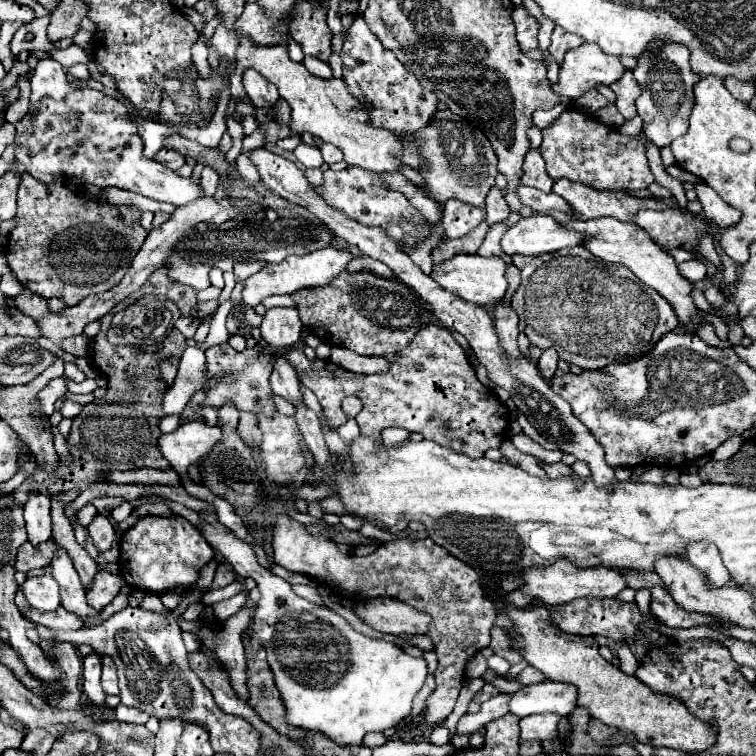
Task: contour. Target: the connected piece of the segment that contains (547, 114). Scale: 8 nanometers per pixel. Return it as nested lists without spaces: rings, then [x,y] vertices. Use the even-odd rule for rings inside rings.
[[[558,103],[558,105],[554,105],[552,109],[548,109],[548,111],[536,111],[536,113],[532,113],[532,123],[538,127],[538,129],[544,129],[544,127],[548,127],[556,117],[560,117],[560,113],[562,111],[566,111],[570,105],[562,105],[562,103]]]

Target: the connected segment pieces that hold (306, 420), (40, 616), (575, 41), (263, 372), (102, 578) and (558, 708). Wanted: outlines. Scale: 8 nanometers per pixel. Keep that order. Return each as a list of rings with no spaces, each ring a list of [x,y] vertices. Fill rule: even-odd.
[[[298,405],[296,407],[296,421],[298,421],[298,427],[300,427],[302,435],[304,435],[306,445],[310,447],[312,455],[316,457],[316,463],[320,467],[324,467],[328,463],[330,451],[328,451],[328,445],[324,443],[320,421],[318,421],[316,413],[312,409],[308,409],[306,405]]]
[[[26,607],[26,609],[22,609],[22,615],[28,617],[32,623],[38,623],[38,625],[44,625],[50,629],[70,631],[70,629],[82,629],[84,627],[84,619],[66,611],[64,607],[58,607],[56,611],[50,611],[50,613],[42,613],[42,611],[36,611],[32,607]]]
[[[554,27],[554,33],[552,33],[552,43],[550,43],[550,53],[554,57],[556,63],[560,63],[564,59],[564,53],[568,49],[574,49],[574,47],[580,47],[584,43],[582,37],[574,35],[574,33],[568,33],[564,31],[562,27]]]
[[[228,343],[214,345],[206,349],[206,399],[202,401],[204,407],[220,409],[228,403],[234,403],[240,411],[252,411],[256,415],[274,417],[274,401],[272,401],[272,389],[270,389],[270,373],[274,365],[274,354],[262,347],[234,351]]]
[[[98,571],[92,589],[88,591],[88,605],[92,605],[96,611],[102,611],[120,591],[122,578],[120,575],[110,575],[106,571]]]
[[[542,681],[538,685],[528,685],[516,691],[510,699],[510,713],[518,717],[536,715],[536,713],[558,713],[566,717],[576,707],[578,689],[570,683]]]

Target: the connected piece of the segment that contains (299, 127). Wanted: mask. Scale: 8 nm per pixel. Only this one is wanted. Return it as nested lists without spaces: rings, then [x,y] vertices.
[[[238,37],[240,47],[236,51],[236,69],[230,77],[232,83],[232,97],[239,98],[242,102],[252,102],[248,99],[242,85],[242,73],[246,69],[256,69],[260,71],[270,83],[274,83],[280,91],[280,97],[288,101],[294,113],[294,123],[290,121],[290,129],[296,131],[298,135],[308,131],[316,137],[320,137],[326,143],[336,145],[344,153],[344,161],[348,165],[356,165],[366,171],[382,173],[382,171],[398,171],[402,161],[398,161],[398,149],[402,149],[402,141],[394,137],[394,133],[388,133],[384,129],[372,129],[368,127],[366,119],[368,113],[364,113],[358,105],[356,99],[350,97],[348,87],[344,85],[342,79],[320,79],[314,77],[312,73],[306,71],[302,63],[294,63],[288,57],[288,43],[278,43],[278,45],[252,45],[248,37]]]

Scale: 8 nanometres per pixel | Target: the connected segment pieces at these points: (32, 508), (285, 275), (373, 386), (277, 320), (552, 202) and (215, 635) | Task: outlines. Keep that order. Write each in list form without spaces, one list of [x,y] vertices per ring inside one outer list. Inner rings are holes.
[[[34,495],[24,507],[24,521],[28,531],[28,541],[32,545],[40,545],[52,537],[52,521],[50,521],[50,499],[44,495]]]
[[[340,247],[320,249],[316,253],[302,255],[302,257],[290,255],[284,263],[266,265],[262,271],[254,273],[252,277],[248,277],[244,281],[244,303],[250,307],[256,307],[258,303],[262,303],[264,297],[270,297],[270,295],[290,295],[298,289],[328,285],[328,281],[332,281],[332,277],[342,273],[350,261],[352,261],[352,253],[348,249],[340,249]]]
[[[434,323],[424,325],[416,333],[412,343],[396,353],[396,361],[390,363],[388,371],[374,373],[374,375],[356,375],[356,373],[346,371],[346,369],[332,363],[330,360],[322,361],[317,358],[310,361],[303,350],[292,349],[295,350],[286,350],[282,355],[296,370],[302,385],[308,387],[318,397],[318,401],[322,405],[322,411],[324,411],[324,417],[328,419],[328,425],[332,425],[334,429],[338,429],[340,425],[346,423],[346,415],[340,409],[342,399],[348,397],[348,395],[358,395],[364,403],[364,409],[356,417],[356,423],[358,423],[362,435],[374,437],[376,441],[380,441],[382,429],[400,427],[400,429],[412,431],[412,433],[414,431],[422,433],[426,439],[432,439],[438,445],[442,445],[446,449],[452,449],[456,453],[464,453],[468,457],[484,457],[484,453],[488,449],[492,449],[492,447],[496,449],[508,439],[508,431],[510,431],[510,411],[508,411],[508,407],[498,401],[498,397],[492,389],[484,387],[476,379],[476,371],[468,363],[468,357],[466,357],[464,349],[456,343],[456,339],[446,329],[442,329]]]
[[[296,307],[268,309],[260,325],[260,331],[262,331],[262,339],[272,349],[290,349],[298,345],[300,331],[302,331],[298,309]]]
[[[520,187],[518,197],[524,205],[528,205],[532,211],[548,211],[548,209],[556,209],[556,211],[564,211],[568,213],[568,203],[562,197],[556,197],[556,193],[542,193],[538,189],[532,187]]]
[[[240,609],[236,615],[226,619],[220,627],[208,627],[202,623],[184,623],[178,619],[182,631],[194,631],[202,645],[212,649],[214,655],[220,659],[220,663],[226,667],[230,685],[236,691],[238,699],[248,701],[248,687],[246,687],[246,657],[244,657],[244,645],[242,645],[242,631],[248,627],[248,621],[252,619],[250,609]]]

